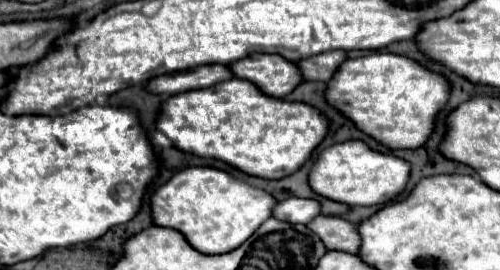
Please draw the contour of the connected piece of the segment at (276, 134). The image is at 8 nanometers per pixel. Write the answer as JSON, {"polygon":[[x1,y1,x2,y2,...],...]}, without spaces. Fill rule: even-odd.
{"polygon":[[232,78,218,82,210,88,200,88,170,96,162,104,162,118,158,120,158,130,162,130,184,152,202,158,224,160,250,176,278,180,294,174,310,160,312,152,328,136,330,120,310,104,272,98,264,94,260,88,256,88,252,82,246,82,244,78]]}

